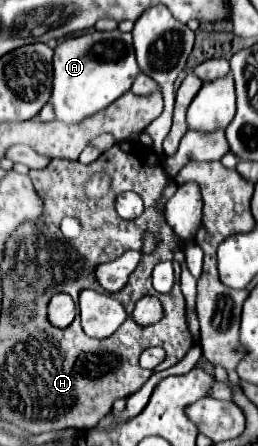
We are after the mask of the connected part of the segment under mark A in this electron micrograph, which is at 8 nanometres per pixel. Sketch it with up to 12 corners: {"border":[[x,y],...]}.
{"border":[[132,35],[54,49],[50,103],[66,125],[104,111],[140,73]]}

